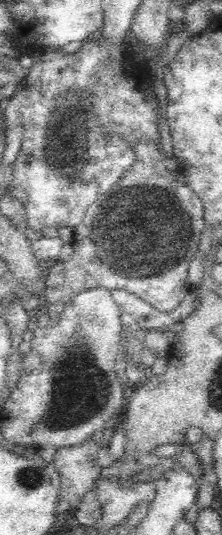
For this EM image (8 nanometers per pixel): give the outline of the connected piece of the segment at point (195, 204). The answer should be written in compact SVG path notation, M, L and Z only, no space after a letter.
M147 141L147 143L137 143L135 147L135 163L125 171L125 175L121 177L121 181L117 181L117 185L113 185L113 189L109 189L109 193L105 193L105 197L99 197L89 209L87 209L87 213L85 213L85 219L83 219L83 223L79 223L77 227L75 227L75 239L73 239L73 255L71 255L71 259L69 261L57 261L47 273L45 273L45 279L43 279L43 285L41 285L41 293L45 293L45 297L47 297L47 301L51 301L51 303L69 303L69 301L73 301L73 297L77 297L79 293L85 293L85 291L89 291L89 289L93 289L93 287L105 287L105 289L125 289L125 291L129 291L129 293L133 293L133 295L137 295L139 299L143 299L143 301L147 301L149 305L153 305L157 311L163 311L163 313L171 313L173 309L177 309L181 303L183 303L183 299L187 299L187 295L191 295L193 293L193 287L191 287L191 283L189 283L189 279L187 279L187 273L189 273L189 265L191 265L191 261L193 261L193 253L197 251L197 245L199 245L199 241L201 241L201 233L205 231L205 205L203 205L203 199L201 197L197 197L197 193L189 187L189 185L183 185L183 183L179 183L177 179L175 179L175 175L177 173L171 173L169 169L167 169L167 165L165 165L165 157L161 155L161 147L157 145L157 143L153 143L153 141Z

